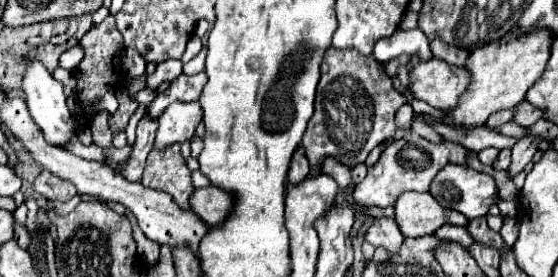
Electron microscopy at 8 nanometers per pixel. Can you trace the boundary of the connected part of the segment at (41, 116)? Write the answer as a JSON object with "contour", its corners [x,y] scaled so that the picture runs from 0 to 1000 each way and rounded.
{"contour":[[[43,213],[43,235],[47,235],[47,256],[39,278],[39,329],[43,329],[43,365],[50,379],[50,401],[54,401],[57,430],[65,437],[65,451],[79,473],[79,495],[86,516],[115,523],[133,487],[136,451],[118,386],[118,343],[111,329],[111,300],[100,292],[93,278],[93,264],[86,264],[86,249],[72,220]]]}

